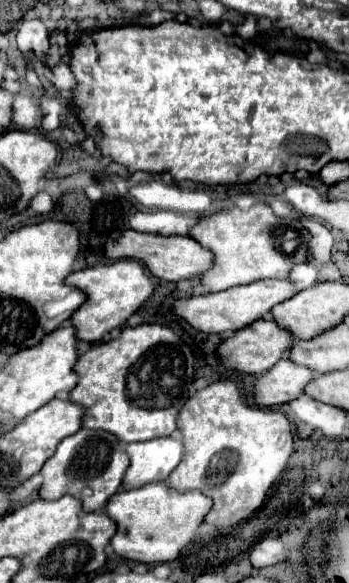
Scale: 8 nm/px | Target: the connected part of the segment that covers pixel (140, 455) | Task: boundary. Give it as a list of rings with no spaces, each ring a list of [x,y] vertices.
[[[157,437],[151,441],[129,443],[125,453],[129,455],[129,467],[123,485],[125,489],[137,489],[167,479],[183,457],[183,445],[177,437]]]

